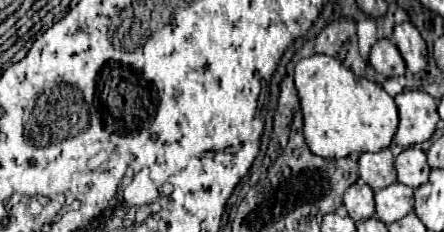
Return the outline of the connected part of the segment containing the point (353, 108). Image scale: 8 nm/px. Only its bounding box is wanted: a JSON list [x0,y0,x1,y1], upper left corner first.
[294,55,398,159]

